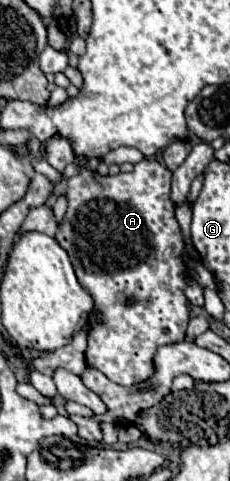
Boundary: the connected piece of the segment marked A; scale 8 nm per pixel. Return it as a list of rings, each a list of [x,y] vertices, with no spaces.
[[[144,158],[130,174],[98,176],[96,172],[82,170],[68,180],[68,210],[56,232],[56,240],[68,252],[78,280],[92,294],[94,310],[104,314],[104,322],[94,326],[88,334],[86,362],[122,386],[150,378],[158,346],[184,340],[190,320],[184,290],[192,268],[188,266],[184,236],[174,216],[176,204],[170,198],[170,190],[172,172],[156,158]]]

